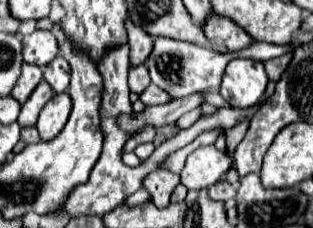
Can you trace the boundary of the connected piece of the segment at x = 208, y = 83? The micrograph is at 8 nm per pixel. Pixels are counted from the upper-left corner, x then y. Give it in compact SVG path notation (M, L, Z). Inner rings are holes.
M155 37L155 47L153 47L153 53L149 55L149 61L145 61L145 67L149 69L151 79L153 79L153 83L155 83L159 89L167 91L171 99L181 99L181 97L187 97L187 95L191 95L191 93L197 93L197 91L217 89L217 87L221 85L221 75L223 75L223 71L225 71L225 65L227 65L231 59L238 57L251 58L245 57L245 55L251 55L251 51L253 51L253 49L247 47L239 52L217 53L217 51L213 51L213 49L209 49L209 47L199 49L197 45L189 45L189 43L185 43L185 41L165 41L165 37Z

